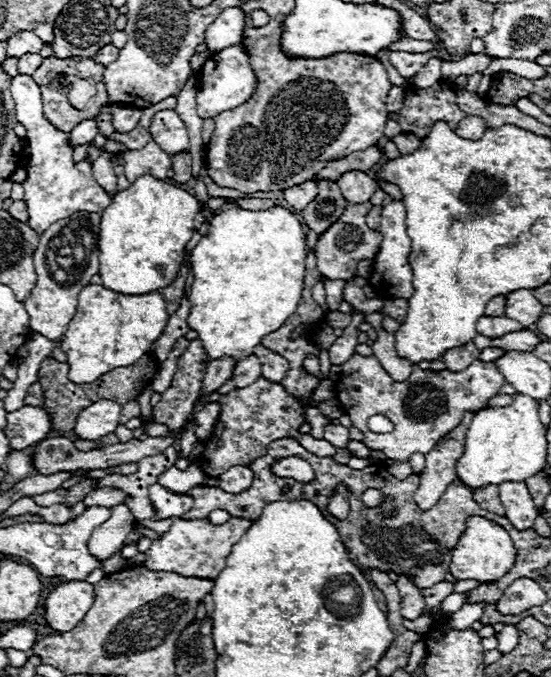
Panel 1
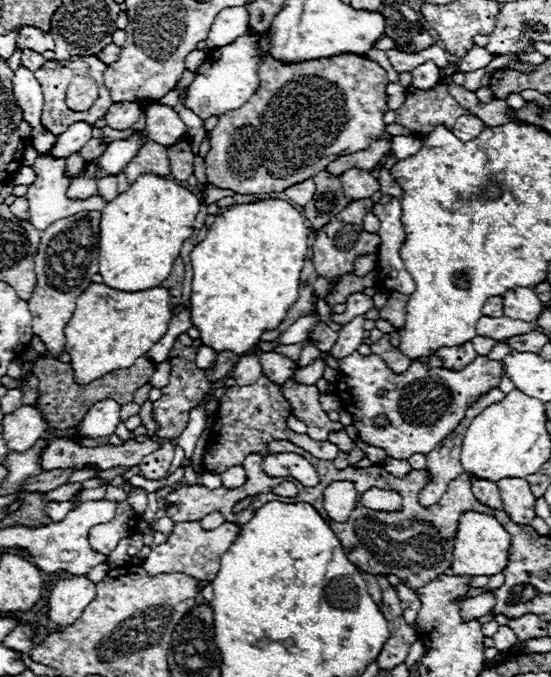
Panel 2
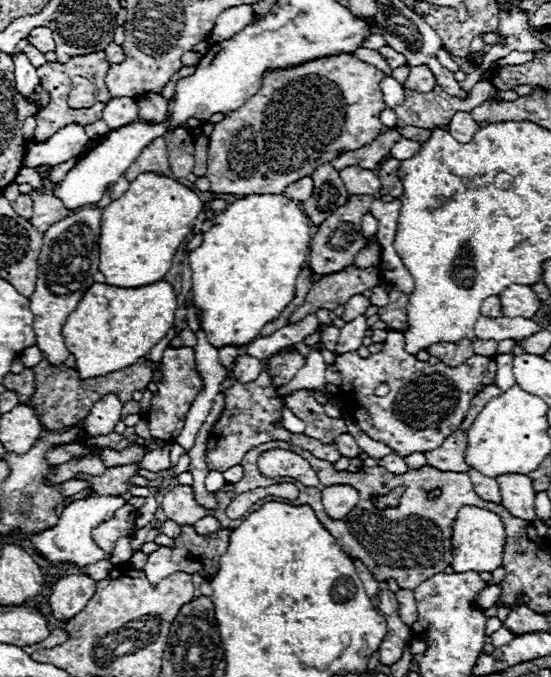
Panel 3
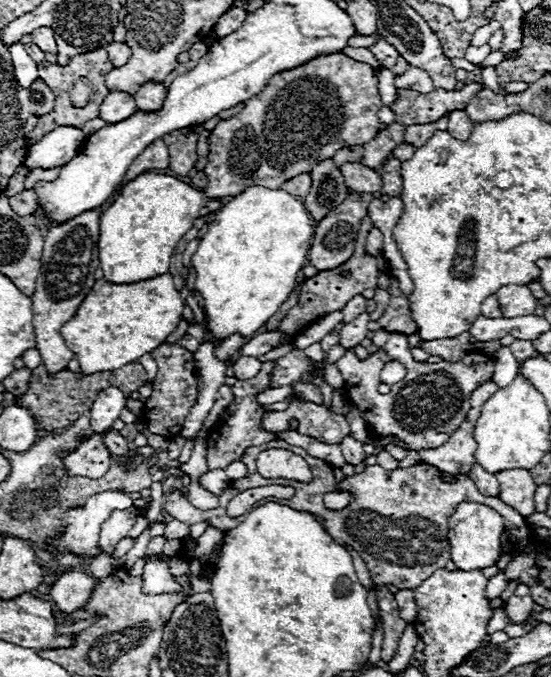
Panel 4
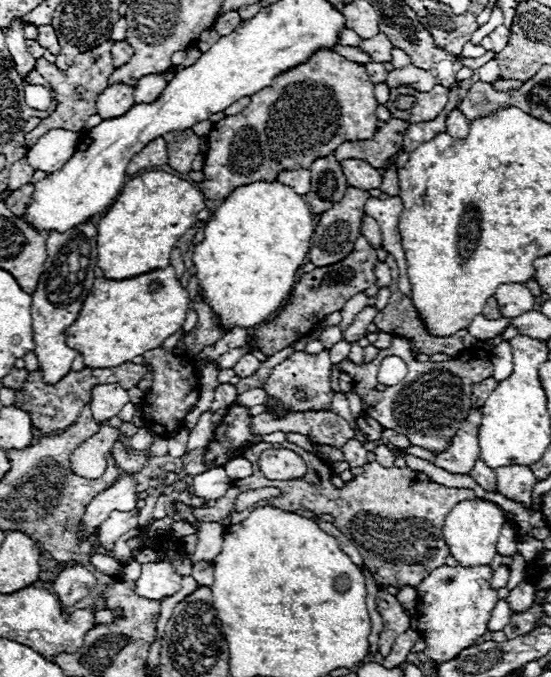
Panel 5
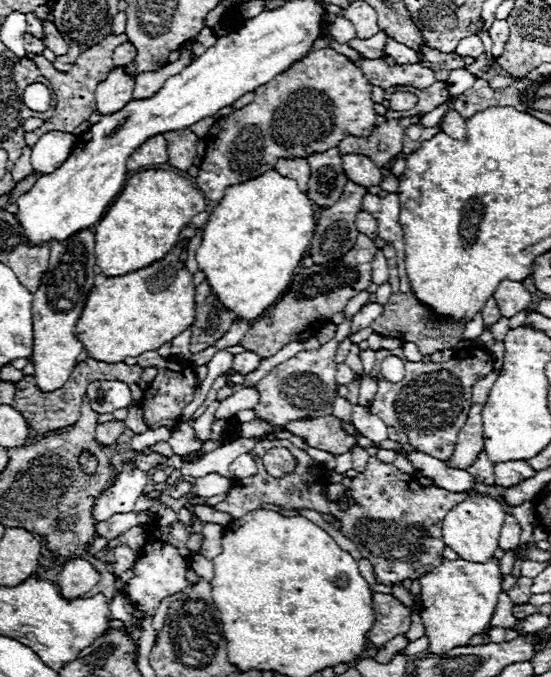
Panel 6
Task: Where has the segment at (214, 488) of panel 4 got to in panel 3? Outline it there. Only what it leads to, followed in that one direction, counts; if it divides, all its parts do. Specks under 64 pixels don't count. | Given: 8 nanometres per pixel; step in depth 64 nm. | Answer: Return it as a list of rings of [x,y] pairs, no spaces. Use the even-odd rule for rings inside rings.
[[[208,472],[206,480],[204,480],[204,486],[206,486],[208,492],[216,492],[216,490],[220,490],[224,484],[226,484],[226,480],[222,478],[220,472]]]

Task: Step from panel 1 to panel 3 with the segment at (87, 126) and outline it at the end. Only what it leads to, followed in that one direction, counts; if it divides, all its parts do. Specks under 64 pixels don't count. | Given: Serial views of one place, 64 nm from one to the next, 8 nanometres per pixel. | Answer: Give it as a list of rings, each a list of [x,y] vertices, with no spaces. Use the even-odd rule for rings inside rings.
[[[68,124],[50,136],[44,144],[28,144],[24,166],[36,168],[40,164],[62,164],[74,156],[80,156],[82,148],[88,144],[88,134],[80,124]]]

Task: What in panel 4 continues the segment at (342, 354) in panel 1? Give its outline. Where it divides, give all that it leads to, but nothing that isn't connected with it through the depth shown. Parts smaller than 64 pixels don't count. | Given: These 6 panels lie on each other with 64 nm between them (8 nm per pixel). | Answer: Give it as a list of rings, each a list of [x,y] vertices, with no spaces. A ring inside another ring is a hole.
[[[362,312],[352,322],[344,324],[342,330],[340,330],[338,344],[342,348],[346,348],[346,350],[352,350],[354,346],[358,346],[366,338],[366,334],[368,334],[368,322],[370,322],[370,314]]]

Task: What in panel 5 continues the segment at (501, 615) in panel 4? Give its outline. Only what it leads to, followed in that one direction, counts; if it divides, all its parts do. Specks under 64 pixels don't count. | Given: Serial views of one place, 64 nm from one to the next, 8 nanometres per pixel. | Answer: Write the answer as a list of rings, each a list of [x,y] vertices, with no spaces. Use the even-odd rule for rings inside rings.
[[[500,600],[500,602],[496,604],[496,608],[494,608],[494,612],[492,612],[492,618],[490,618],[490,622],[488,622],[488,630],[490,630],[490,632],[502,630],[502,628],[510,622],[510,616],[512,616],[512,612],[510,612],[510,608],[508,608],[508,602],[506,602],[506,600]]]

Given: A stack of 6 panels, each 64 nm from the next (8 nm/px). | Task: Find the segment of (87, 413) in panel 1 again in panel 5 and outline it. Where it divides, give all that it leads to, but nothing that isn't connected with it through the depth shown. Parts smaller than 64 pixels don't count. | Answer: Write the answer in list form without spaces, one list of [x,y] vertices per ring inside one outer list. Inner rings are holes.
[[[102,384],[96,386],[92,392],[92,418],[102,426],[112,416],[116,416],[124,404],[128,404],[128,390],[124,390],[120,384]]]

